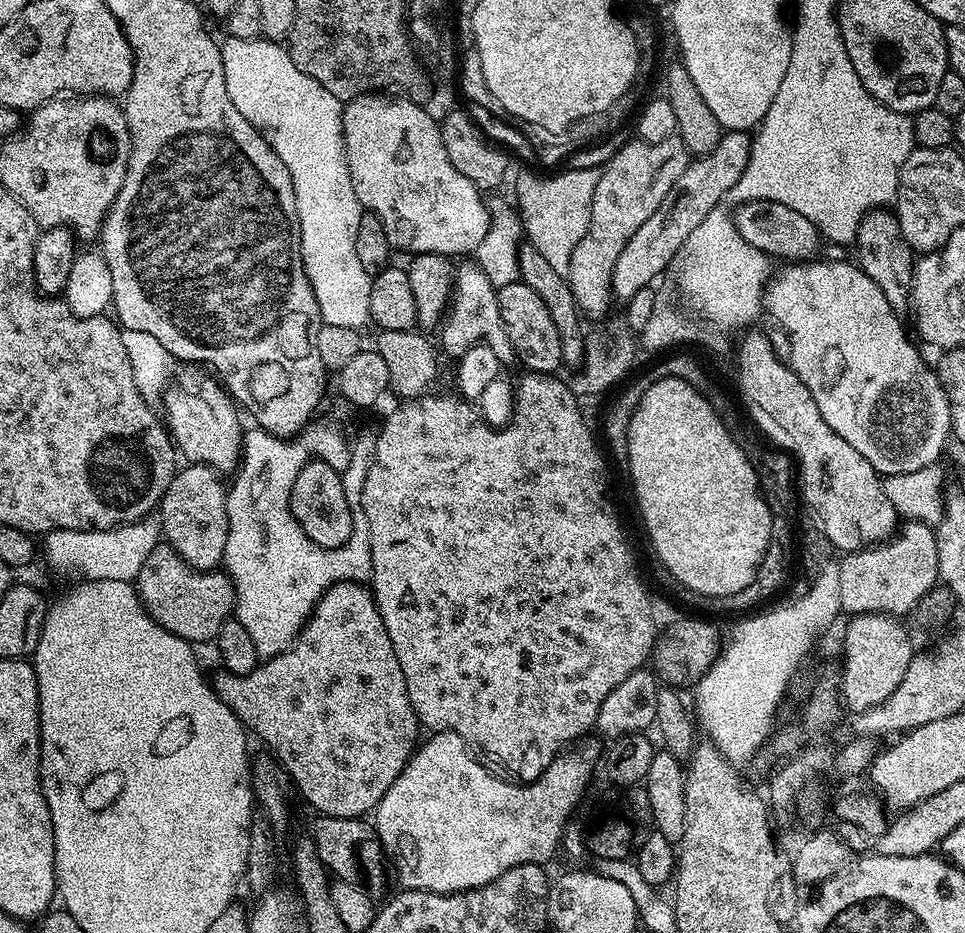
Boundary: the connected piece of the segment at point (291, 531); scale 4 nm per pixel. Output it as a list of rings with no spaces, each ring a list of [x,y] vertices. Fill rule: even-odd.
[[[268,484],[268,504],[244,504],[244,532],[236,532],[236,536],[232,536],[232,540],[226,538],[226,550],[222,561],[223,571],[227,572],[232,577],[232,586],[236,590],[236,606],[234,609],[234,619],[242,622],[242,626],[246,626],[246,630],[250,633],[250,638],[254,638],[254,646],[258,649],[258,654],[261,658],[271,658],[278,655],[280,652],[287,652],[295,642],[296,636],[304,628],[304,623],[308,620],[308,615],[311,614],[313,608],[322,598],[322,594],[326,591],[329,584],[340,584],[344,580],[353,582],[368,582],[372,578],[372,551],[370,550],[370,526],[366,522],[366,514],[362,502],[351,500],[346,506],[349,510],[356,508],[356,520],[350,525],[348,539],[341,543],[338,548],[323,548],[316,544],[315,539],[304,533],[302,525],[296,521],[296,512],[293,505],[290,504],[284,508],[284,484]]]

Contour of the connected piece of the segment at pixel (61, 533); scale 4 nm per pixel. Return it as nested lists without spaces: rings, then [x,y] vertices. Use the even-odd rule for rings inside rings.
[[[145,517],[132,524],[114,527],[106,531],[74,531],[56,528],[45,533],[42,556],[49,568],[60,578],[72,584],[86,581],[133,581],[143,562],[160,543],[161,523],[153,517]]]

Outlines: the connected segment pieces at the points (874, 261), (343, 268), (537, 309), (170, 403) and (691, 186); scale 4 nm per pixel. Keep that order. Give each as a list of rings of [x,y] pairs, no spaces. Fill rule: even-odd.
[[[877,210],[868,213],[860,223],[854,251],[860,268],[875,282],[878,290],[882,290],[886,302],[890,302],[890,306],[896,313],[907,313],[912,299],[914,253],[906,238],[902,238],[902,230],[895,211]]]
[[[228,36],[225,41],[220,53],[226,74],[226,94],[230,94],[230,102],[234,102],[234,107],[240,111],[242,118],[246,118],[246,122],[250,122],[250,126],[264,135],[274,154],[278,154],[278,158],[286,162],[286,170],[290,170],[300,219],[300,253],[306,278],[316,295],[320,319],[334,326],[363,329],[363,324],[367,325],[370,320],[372,277],[366,270],[362,270],[362,262],[358,262],[358,253],[354,251],[354,237],[358,235],[362,209],[350,182],[350,170],[344,153],[344,104],[334,98],[330,90],[314,82],[310,74],[302,74],[302,70],[294,66],[287,47],[277,41],[263,38],[247,40],[233,36]]]
[[[521,283],[502,286],[496,297],[502,322],[506,326],[506,338],[510,338],[515,359],[520,359],[525,364],[523,367],[530,372],[559,373],[564,364],[562,342],[558,338],[558,326],[554,326],[554,318],[550,318],[550,310],[546,310],[542,298],[538,298],[530,286]]]
[[[184,372],[180,381],[169,383],[164,389],[162,403],[164,402],[164,412],[168,415],[166,428],[179,455],[183,459],[185,456],[185,461],[209,464],[221,474],[232,474],[240,463],[245,429],[240,428],[240,416],[232,405],[233,397],[209,376],[203,376],[200,372]]]
[[[725,131],[720,137],[718,146],[714,146],[714,150],[710,150],[705,156],[693,159],[688,168],[682,170],[678,182],[674,182],[674,186],[670,186],[670,194],[666,194],[666,198],[662,198],[662,206],[658,206],[658,210],[654,210],[654,214],[650,214],[650,218],[646,218],[646,222],[642,222],[642,226],[638,226],[634,238],[630,238],[630,242],[626,242],[626,250],[622,250],[622,254],[618,254],[618,262],[614,262],[612,295],[617,301],[626,302],[630,298],[634,298],[634,294],[638,294],[638,290],[649,287],[656,282],[652,280],[658,279],[667,268],[669,271],[673,267],[686,238],[690,238],[690,234],[694,234],[694,230],[698,230],[698,226],[702,226],[702,222],[706,219],[706,214],[710,214],[710,210],[721,207],[723,200],[720,199],[723,196],[725,199],[731,193],[734,182],[738,182],[738,178],[742,178],[749,158],[749,133]]]

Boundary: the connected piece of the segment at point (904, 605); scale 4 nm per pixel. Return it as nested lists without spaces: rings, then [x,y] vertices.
[[[909,520],[899,525],[898,531],[891,538],[882,544],[877,544],[871,548],[862,548],[859,552],[850,552],[839,557],[840,565],[836,568],[836,588],[834,584],[834,594],[840,599],[840,608],[843,609],[849,617],[861,616],[862,614],[870,614],[871,612],[881,612],[887,616],[895,616],[897,618],[907,617],[907,612],[918,609],[924,603],[924,597],[937,587],[940,575],[938,574],[938,542],[936,534],[931,524],[924,524],[921,520]]]

